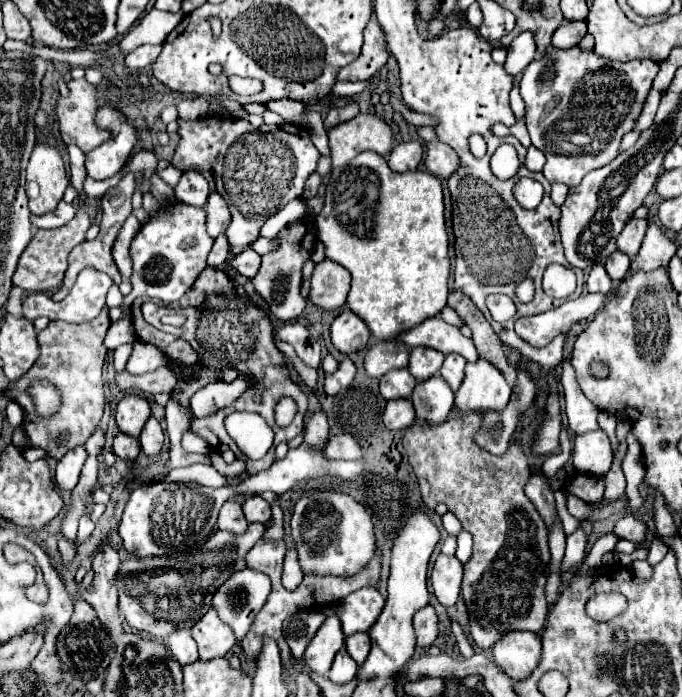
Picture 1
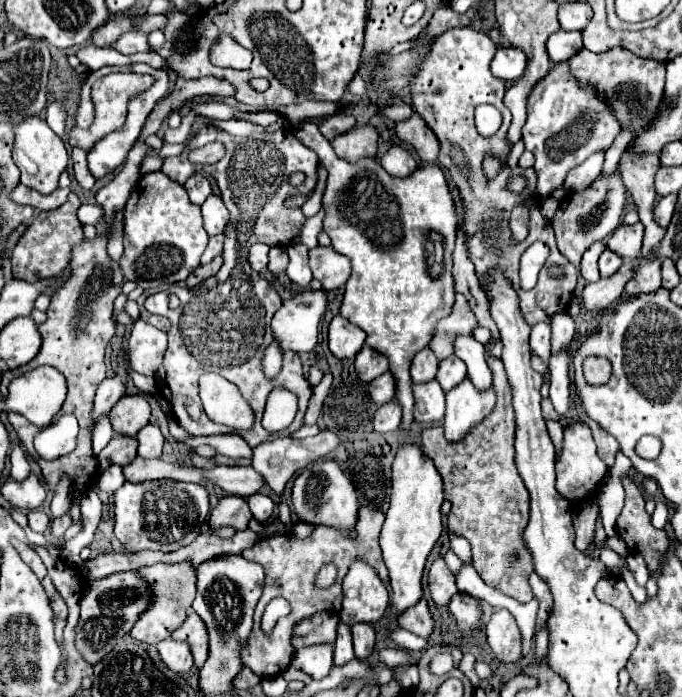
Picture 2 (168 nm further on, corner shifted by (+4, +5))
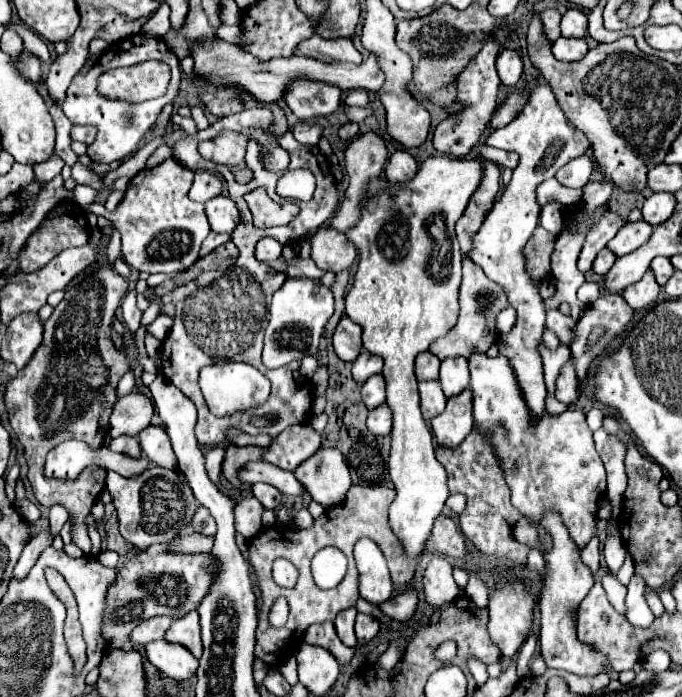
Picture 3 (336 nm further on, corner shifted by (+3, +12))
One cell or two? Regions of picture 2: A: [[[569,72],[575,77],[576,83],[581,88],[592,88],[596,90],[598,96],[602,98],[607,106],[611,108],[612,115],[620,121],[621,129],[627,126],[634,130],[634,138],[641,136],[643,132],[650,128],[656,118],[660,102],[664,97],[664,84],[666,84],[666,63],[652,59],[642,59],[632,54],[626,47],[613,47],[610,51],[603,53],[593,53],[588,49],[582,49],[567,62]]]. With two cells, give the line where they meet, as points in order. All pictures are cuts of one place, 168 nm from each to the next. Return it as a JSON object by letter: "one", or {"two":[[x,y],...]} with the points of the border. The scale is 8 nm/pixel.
{"A":"one"}

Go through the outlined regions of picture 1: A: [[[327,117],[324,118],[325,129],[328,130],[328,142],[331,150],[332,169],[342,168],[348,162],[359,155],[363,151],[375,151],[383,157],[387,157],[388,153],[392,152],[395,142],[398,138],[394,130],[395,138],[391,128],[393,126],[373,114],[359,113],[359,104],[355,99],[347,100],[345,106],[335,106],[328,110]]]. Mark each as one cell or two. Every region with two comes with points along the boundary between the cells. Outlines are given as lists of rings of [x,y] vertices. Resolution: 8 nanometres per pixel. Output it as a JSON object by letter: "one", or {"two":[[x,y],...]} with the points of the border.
{"A":{"two":[[359,113],[343,121],[327,129]]}}

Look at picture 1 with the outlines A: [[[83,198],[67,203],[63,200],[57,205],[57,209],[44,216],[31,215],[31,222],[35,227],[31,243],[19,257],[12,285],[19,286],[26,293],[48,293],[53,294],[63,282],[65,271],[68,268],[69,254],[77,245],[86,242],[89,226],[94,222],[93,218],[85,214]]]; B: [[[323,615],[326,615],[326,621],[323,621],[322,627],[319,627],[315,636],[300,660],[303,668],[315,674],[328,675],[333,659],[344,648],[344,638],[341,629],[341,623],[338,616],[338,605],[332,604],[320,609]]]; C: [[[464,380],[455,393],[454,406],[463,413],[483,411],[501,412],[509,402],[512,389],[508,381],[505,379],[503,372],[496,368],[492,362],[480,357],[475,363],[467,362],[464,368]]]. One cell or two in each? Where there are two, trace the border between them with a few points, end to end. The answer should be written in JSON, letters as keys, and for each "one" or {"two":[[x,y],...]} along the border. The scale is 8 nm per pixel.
{"A":{"two":[[72,203],[75,207],[75,213],[67,223],[58,227],[35,229]]},"B":"one","C":"one"}

